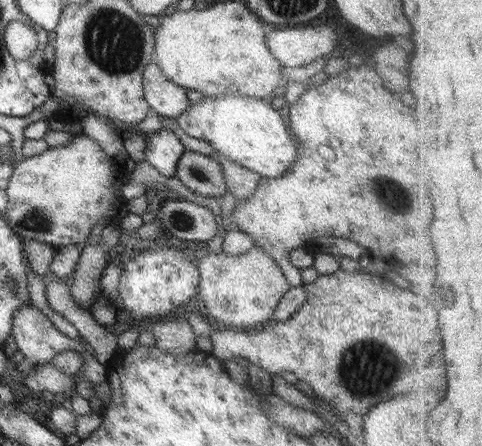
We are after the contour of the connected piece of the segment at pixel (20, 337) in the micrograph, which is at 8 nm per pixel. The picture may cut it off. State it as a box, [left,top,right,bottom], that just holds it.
[12,304,80,367]

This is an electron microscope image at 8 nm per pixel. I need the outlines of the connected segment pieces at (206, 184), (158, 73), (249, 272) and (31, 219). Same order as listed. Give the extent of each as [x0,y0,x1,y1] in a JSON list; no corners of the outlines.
[[176,151,227,199],[143,60,190,119],[197,245,292,330],[4,133,126,248]]

